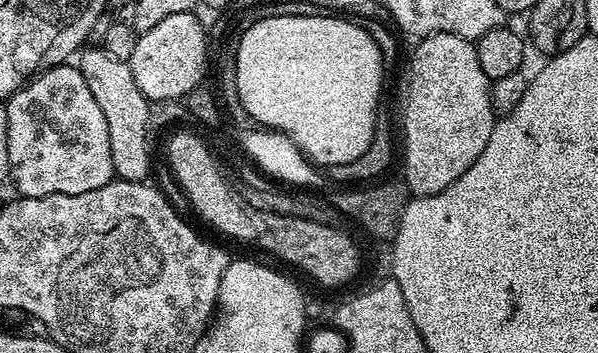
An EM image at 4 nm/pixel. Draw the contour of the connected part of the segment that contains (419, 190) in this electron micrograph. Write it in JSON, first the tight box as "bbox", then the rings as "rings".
{"bbox":[402,32,498,196],"rings":[[[439,32],[433,36],[423,37],[417,44],[420,45],[412,52],[412,73],[408,76],[408,101],[404,104],[404,177],[402,180],[412,196],[429,196],[446,190],[450,182],[462,178],[462,174],[466,174],[466,170],[470,170],[470,166],[478,162],[478,154],[486,150],[486,142],[490,142],[490,130],[496,124],[498,117],[492,111],[492,85],[486,78],[486,74],[482,74],[482,65],[478,62],[476,45],[473,41],[458,38],[454,34]]]}

